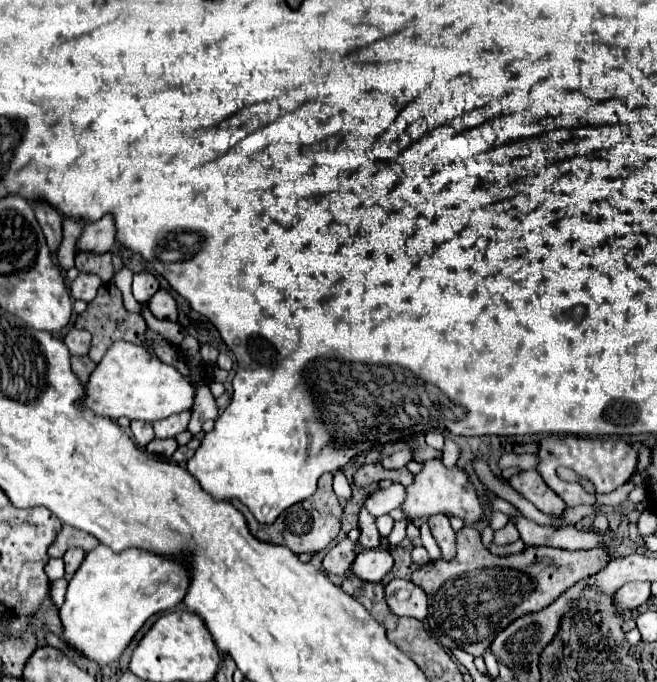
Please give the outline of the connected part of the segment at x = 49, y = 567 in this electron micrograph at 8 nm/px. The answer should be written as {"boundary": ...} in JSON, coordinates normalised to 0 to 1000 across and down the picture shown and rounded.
{"boundary":[[[78,818],[68,831],[75,850],[82,852],[97,846],[99,830],[94,818]]]}

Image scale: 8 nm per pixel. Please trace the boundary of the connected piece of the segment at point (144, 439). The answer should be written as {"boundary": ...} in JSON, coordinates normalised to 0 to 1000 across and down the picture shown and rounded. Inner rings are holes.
{"boundary":[[[201,616],[198,622],[198,630],[204,636],[204,645],[219,657],[231,642],[234,642],[234,630],[231,630],[231,622],[225,619],[213,619],[213,616]]]}

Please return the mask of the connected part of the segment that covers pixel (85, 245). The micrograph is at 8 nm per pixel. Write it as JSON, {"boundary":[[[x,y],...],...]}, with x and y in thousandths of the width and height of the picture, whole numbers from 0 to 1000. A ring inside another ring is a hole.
{"boundary":[[[170,314],[155,317],[149,326],[137,326],[119,352],[119,367],[134,367],[143,372],[167,367],[177,355],[177,334],[170,328],[174,328]]]}

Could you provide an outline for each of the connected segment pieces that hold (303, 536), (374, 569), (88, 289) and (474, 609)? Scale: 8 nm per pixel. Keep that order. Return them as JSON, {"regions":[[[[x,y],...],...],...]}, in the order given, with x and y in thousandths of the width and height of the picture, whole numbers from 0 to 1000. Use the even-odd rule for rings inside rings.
{"regions":[[[[493,695],[487,698],[484,704],[484,718],[466,733],[466,736],[457,736],[444,745],[438,745],[435,751],[429,751],[429,757],[423,757],[423,762],[414,768],[414,771],[399,771],[387,762],[384,751],[362,733],[353,733],[353,739],[368,751],[368,757],[374,760],[377,765],[377,774],[384,780],[387,789],[393,789],[396,795],[408,795],[408,798],[423,798],[423,801],[435,801],[441,804],[447,812],[457,812],[457,809],[484,809],[490,804],[496,804],[511,786],[514,786],[514,777],[518,777],[518,757],[521,757],[521,739],[514,736],[508,718],[505,718],[505,695]]],[[[569,804],[545,812],[545,821],[539,821],[536,842],[560,853],[581,853],[591,848],[597,833],[600,833],[597,812],[591,806]]],[[[122,399],[116,405],[116,411],[110,413],[107,419],[107,431],[116,437],[116,440],[128,440],[128,443],[137,443],[143,434],[146,434],[146,425],[152,422],[155,411],[143,402],[134,402],[134,399]]],[[[706,771],[694,780],[694,815],[688,821],[664,821],[645,827],[627,839],[627,853],[639,859],[651,874],[651,918],[658,933],[676,950],[703,950],[718,962],[734,962],[746,950],[755,930],[761,930],[770,915],[807,900],[834,891],[861,862],[874,859],[880,850],[910,842],[925,827],[922,809],[913,804],[904,806],[855,806],[855,804],[801,804],[788,815],[752,815],[734,801],[731,780],[725,774]]]]}

